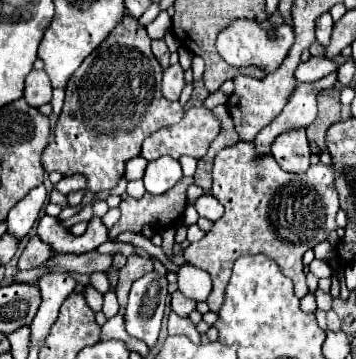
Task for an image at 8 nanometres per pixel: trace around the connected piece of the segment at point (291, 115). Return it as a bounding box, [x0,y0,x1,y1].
[255,73,337,157]

